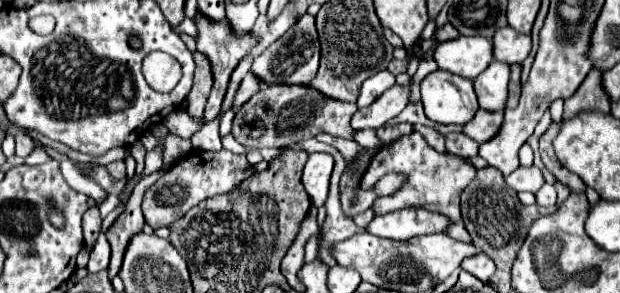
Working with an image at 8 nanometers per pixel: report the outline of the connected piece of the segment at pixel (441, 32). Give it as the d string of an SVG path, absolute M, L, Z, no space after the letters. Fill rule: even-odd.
M446 23L446 25L442 25L442 27L438 27L436 29L436 33L434 33L434 37L442 43L442 41L450 41L450 39L456 39L460 33L450 25L450 23Z

